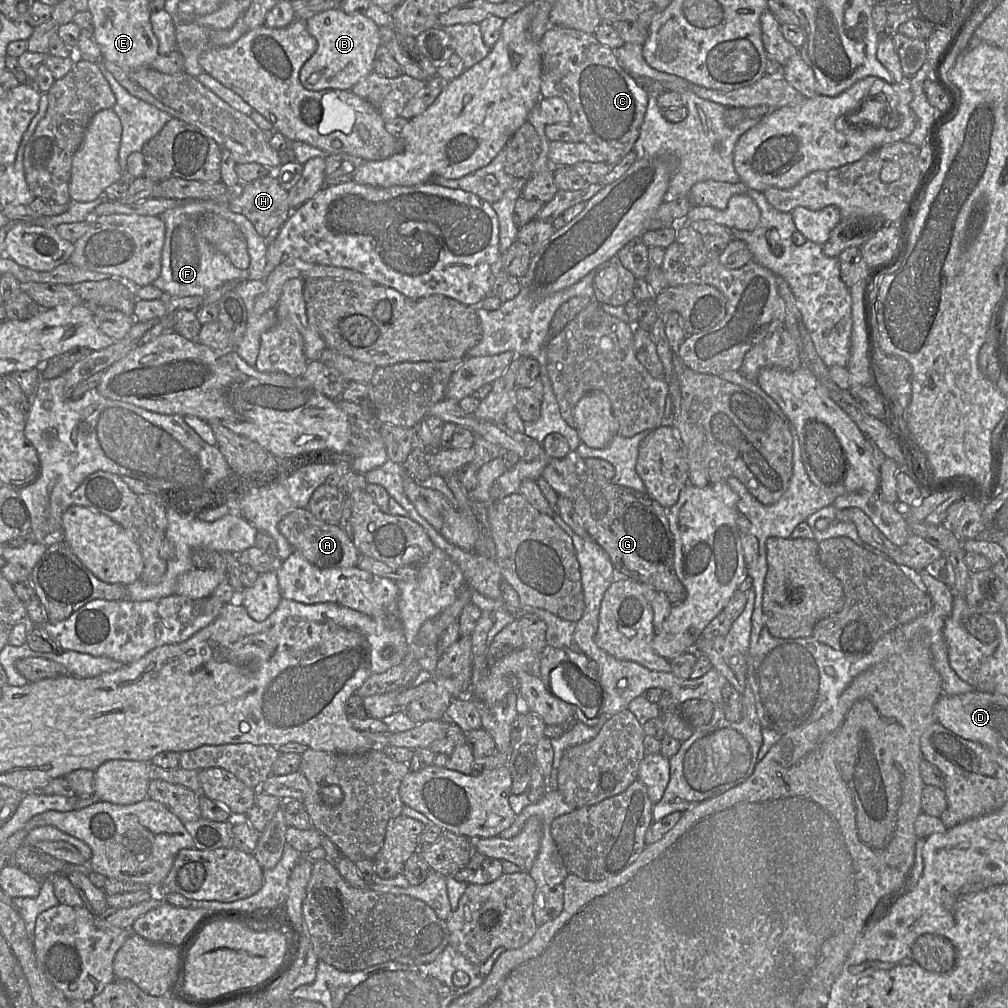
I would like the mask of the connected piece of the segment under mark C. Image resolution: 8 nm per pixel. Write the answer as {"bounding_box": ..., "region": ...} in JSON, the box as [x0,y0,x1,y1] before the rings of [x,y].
{"bounding_box":[538,27,649,166],"region":[[[549,27],[538,42],[541,49],[541,95],[561,97],[570,109],[571,126],[593,151],[603,154],[610,166],[633,150],[644,120],[649,93],[638,80],[621,67],[612,49],[598,42],[593,34],[561,27]]]}

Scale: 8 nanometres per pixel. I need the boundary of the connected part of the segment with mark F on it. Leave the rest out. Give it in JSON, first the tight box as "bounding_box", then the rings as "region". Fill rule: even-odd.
{"bounding_box":[152,201,268,297],"region":[[[185,201],[182,205],[168,209],[159,216],[164,221],[166,233],[161,256],[160,276],[154,280],[152,285],[160,289],[166,297],[203,297],[208,291],[214,290],[226,282],[265,281],[268,240],[258,234],[254,225],[244,215],[232,212],[228,204],[214,201]],[[205,212],[220,215],[235,223],[241,230],[250,256],[248,269],[236,268],[227,256],[202,237],[197,228],[197,218]]]}

